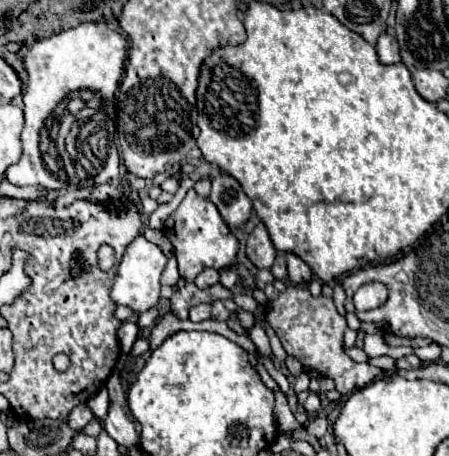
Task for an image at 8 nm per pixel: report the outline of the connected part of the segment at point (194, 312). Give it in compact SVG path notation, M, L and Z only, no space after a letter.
M199 304L199 306L193 306L189 310L189 320L193 320L193 322L201 322L207 318L211 318L211 306L209 304Z

